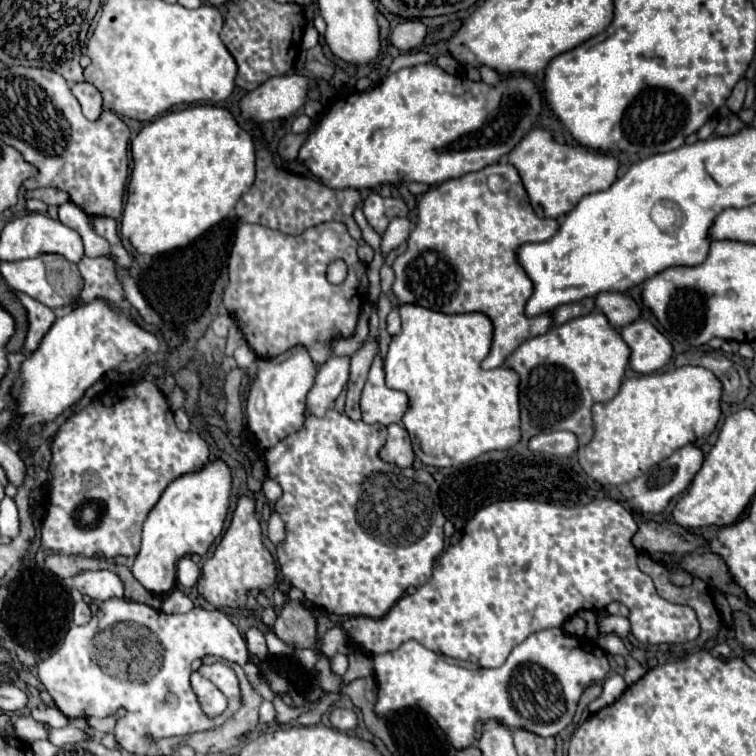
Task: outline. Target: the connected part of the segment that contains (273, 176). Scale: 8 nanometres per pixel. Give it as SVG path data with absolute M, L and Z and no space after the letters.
M260 158L260 160L256 160L256 180L254 180L252 188L238 200L236 216L238 216L238 222L262 224L262 226L280 230L290 236L300 236L310 226L338 220L348 226L350 234L356 240L360 240L362 232L352 218L352 212L360 200L362 200L362 196L358 190L352 190L352 188L332 190L314 178L296 176L296 174L276 168L272 158Z

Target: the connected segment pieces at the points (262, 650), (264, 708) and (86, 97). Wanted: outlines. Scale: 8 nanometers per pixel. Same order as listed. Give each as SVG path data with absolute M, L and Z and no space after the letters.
M250 628L246 632L246 642L248 642L248 650L252 656L260 658L260 660L266 660L270 654L268 654L268 648L266 648L266 640L264 640L264 634L256 628Z
M262 702L262 706L260 706L260 722L266 722L266 724L276 722L276 708L274 708L272 702Z
M88 82L74 84L72 86L72 94L80 102L82 112L84 112L84 116L88 120L96 120L102 114L102 96L92 84L88 84Z

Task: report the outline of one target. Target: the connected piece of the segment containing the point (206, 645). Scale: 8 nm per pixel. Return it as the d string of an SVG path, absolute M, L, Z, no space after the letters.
M114 598L100 604L98 612L88 624L72 626L66 634L62 648L56 650L48 660L40 662L36 670L40 682L54 698L60 712L66 714L68 718L88 718L88 716L106 718L110 714L116 714L120 706L126 708L126 716L116 720L116 742L132 754L146 754L150 744L158 742L160 738L186 736L192 732L220 728L228 718L232 718L240 710L242 706L240 696L232 696L236 698L236 702L228 702L228 710L218 718L208 718L200 710L200 704L190 686L190 672L192 672L190 666L194 660L204 658L206 655L224 658L241 666L248 662L245 641L238 628L230 622L230 618L224 612L192 608L186 614L164 614L146 604Z

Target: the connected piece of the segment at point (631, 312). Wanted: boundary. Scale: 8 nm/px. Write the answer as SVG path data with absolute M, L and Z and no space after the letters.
M602 292L594 298L594 302L596 310L602 312L616 330L634 322L640 316L638 304L620 292Z

